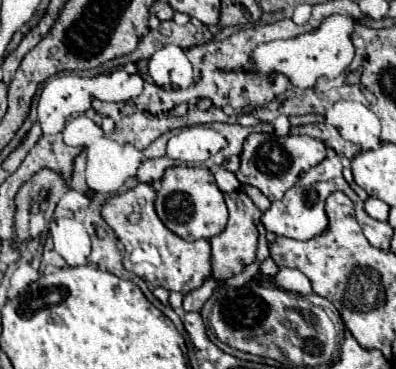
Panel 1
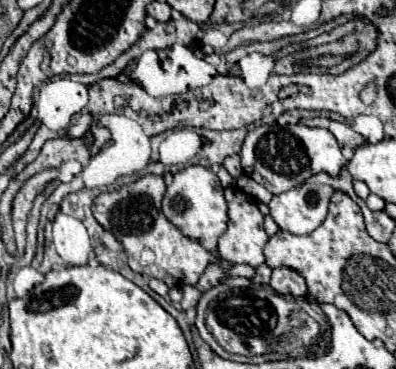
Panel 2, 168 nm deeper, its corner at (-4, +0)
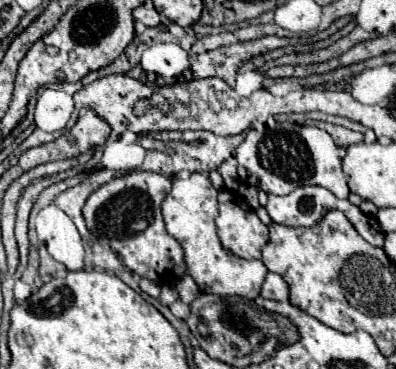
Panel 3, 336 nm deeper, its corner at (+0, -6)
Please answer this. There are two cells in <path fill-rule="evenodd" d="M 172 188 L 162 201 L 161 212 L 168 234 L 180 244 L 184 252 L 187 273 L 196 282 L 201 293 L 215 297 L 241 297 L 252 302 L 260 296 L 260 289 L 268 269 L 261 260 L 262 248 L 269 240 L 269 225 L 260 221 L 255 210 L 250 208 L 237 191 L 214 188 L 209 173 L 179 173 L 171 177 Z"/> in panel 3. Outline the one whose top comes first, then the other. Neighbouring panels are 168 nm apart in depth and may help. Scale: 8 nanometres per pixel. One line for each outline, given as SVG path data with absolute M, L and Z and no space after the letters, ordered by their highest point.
M179 173L171 177L172 188L162 201L161 212L168 234L180 244L184 252L187 273L201 293L215 297L241 297L252 302L260 296L260 289L268 269L261 259L244 259L225 248L217 233L215 220L219 216L219 191L210 183L209 173Z
M222 189L219 191L217 199L219 202L219 216L215 223L221 243L240 258L261 259L262 248L269 240L269 225L260 221L255 210L244 202L244 198L237 191L232 192L232 190Z

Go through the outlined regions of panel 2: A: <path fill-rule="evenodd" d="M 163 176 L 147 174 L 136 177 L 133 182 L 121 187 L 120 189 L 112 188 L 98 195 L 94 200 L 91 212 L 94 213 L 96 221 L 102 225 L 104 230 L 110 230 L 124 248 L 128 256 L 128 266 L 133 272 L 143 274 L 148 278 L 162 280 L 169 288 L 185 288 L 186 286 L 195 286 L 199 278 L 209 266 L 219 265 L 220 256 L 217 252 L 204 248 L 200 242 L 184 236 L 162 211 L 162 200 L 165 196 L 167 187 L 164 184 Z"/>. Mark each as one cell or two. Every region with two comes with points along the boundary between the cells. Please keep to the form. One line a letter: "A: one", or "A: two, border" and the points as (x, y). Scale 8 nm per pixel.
A: one

